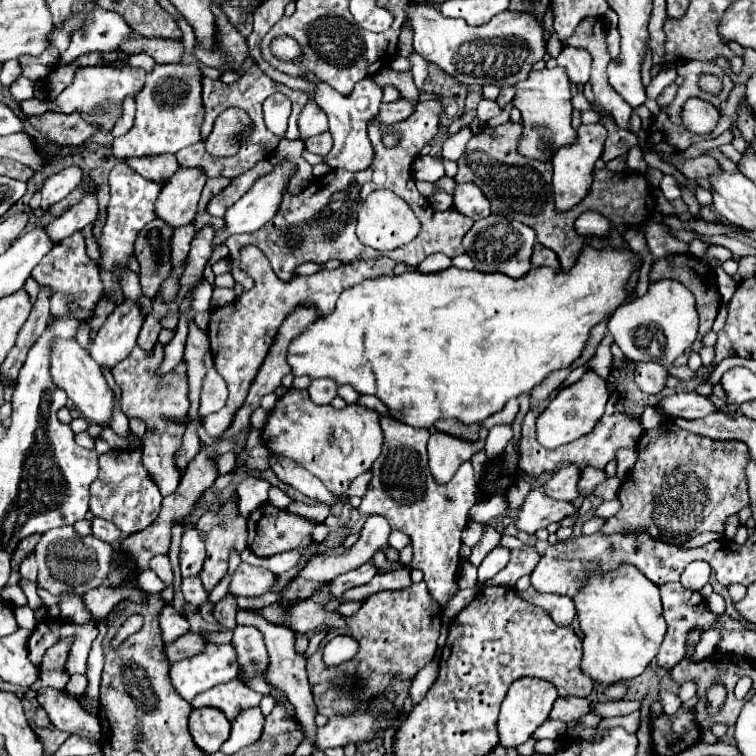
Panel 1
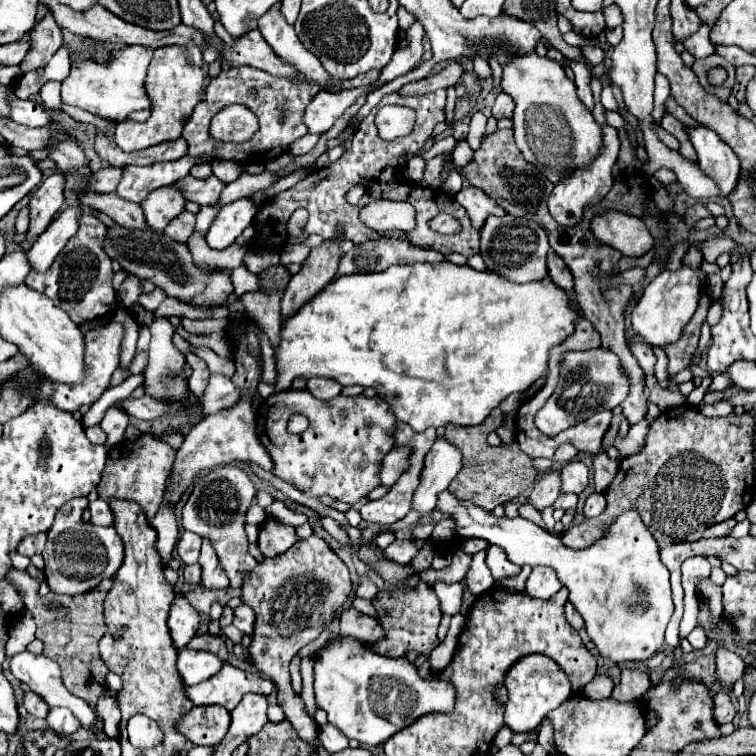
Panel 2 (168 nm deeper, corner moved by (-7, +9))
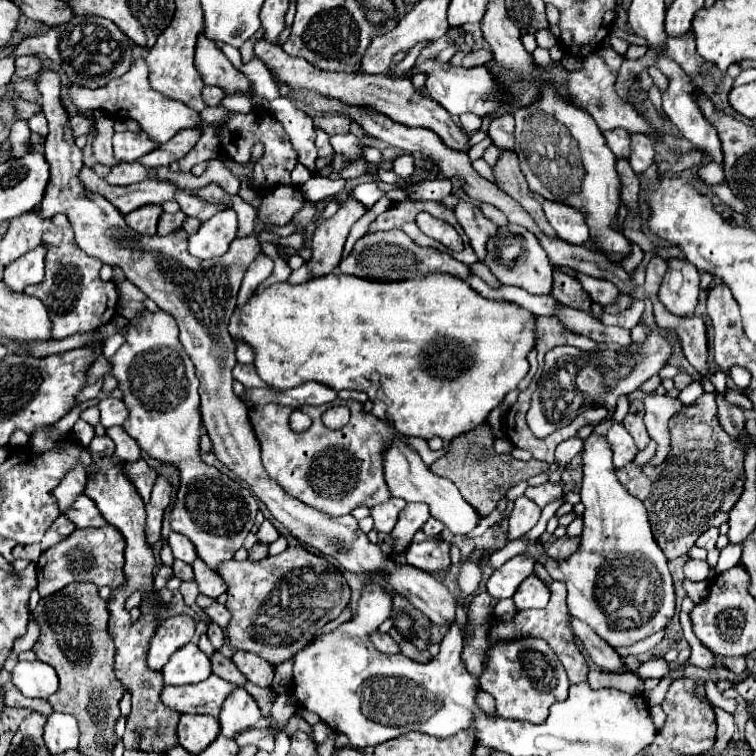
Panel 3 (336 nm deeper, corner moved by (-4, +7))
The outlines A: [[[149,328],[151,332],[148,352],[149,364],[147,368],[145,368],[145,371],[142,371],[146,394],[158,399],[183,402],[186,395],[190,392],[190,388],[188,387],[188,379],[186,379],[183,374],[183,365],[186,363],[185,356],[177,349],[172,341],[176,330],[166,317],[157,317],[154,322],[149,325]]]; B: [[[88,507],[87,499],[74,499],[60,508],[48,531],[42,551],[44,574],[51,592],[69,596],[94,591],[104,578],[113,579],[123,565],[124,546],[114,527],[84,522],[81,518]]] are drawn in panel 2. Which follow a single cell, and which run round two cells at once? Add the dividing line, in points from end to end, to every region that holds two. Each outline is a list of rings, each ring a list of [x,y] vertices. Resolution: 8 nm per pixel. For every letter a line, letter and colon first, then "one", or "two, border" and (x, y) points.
A: one
B: one

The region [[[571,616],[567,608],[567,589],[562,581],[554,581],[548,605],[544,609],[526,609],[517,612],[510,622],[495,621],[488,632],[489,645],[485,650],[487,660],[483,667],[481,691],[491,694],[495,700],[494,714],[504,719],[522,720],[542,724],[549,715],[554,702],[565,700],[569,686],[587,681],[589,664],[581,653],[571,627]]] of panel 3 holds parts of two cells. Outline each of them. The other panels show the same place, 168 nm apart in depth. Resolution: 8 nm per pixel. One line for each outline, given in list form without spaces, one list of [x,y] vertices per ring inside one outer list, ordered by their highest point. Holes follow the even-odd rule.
[[[554,581],[552,589],[550,591],[550,599],[548,605],[544,609],[526,609],[517,612],[510,622],[495,621],[488,632],[489,645],[495,644],[495,642],[505,641],[508,639],[523,638],[534,636],[537,638],[543,638],[545,642],[556,652],[558,658],[560,658],[569,684],[580,683],[587,681],[587,675],[589,672],[589,664],[587,659],[581,653],[579,645],[571,627],[571,616],[567,608],[567,589],[562,581]]]
[[[534,636],[508,639],[488,645],[487,660],[483,667],[481,691],[491,694],[495,700],[494,714],[504,719],[522,720],[542,724],[554,702],[565,700],[569,694],[569,679],[556,652],[543,638]]]

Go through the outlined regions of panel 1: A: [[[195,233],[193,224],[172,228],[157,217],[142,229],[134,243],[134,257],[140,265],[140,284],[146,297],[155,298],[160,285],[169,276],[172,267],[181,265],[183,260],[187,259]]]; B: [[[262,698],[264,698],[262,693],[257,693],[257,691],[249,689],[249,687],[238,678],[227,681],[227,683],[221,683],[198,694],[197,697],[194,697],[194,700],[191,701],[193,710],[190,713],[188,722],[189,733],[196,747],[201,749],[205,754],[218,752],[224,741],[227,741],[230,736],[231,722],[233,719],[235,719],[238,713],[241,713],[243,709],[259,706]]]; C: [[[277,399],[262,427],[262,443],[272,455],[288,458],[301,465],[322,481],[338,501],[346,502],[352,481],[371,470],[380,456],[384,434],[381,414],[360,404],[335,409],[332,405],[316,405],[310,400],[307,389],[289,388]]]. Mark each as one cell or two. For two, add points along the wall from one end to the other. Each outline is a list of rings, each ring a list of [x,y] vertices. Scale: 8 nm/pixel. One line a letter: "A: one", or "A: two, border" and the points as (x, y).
A: two, border (173, 228), (169, 239), (169, 260), (172, 266)
B: two, border (193, 709), (201, 706), (214, 706), (230, 722)
C: one

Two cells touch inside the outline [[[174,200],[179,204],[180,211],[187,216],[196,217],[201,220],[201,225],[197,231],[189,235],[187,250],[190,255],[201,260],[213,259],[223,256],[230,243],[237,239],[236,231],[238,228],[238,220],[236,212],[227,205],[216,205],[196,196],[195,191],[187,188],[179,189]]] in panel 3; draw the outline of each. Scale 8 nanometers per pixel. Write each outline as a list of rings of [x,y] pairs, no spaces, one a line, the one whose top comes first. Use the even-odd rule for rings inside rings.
[[[187,188],[179,189],[174,200],[179,204],[180,211],[187,216],[196,217],[205,222],[217,214],[218,211],[227,209],[227,205],[216,205],[196,196],[195,191]]]
[[[233,208],[218,211],[212,218],[201,222],[197,231],[189,235],[187,250],[201,260],[223,256],[230,243],[237,239],[238,220]]]

